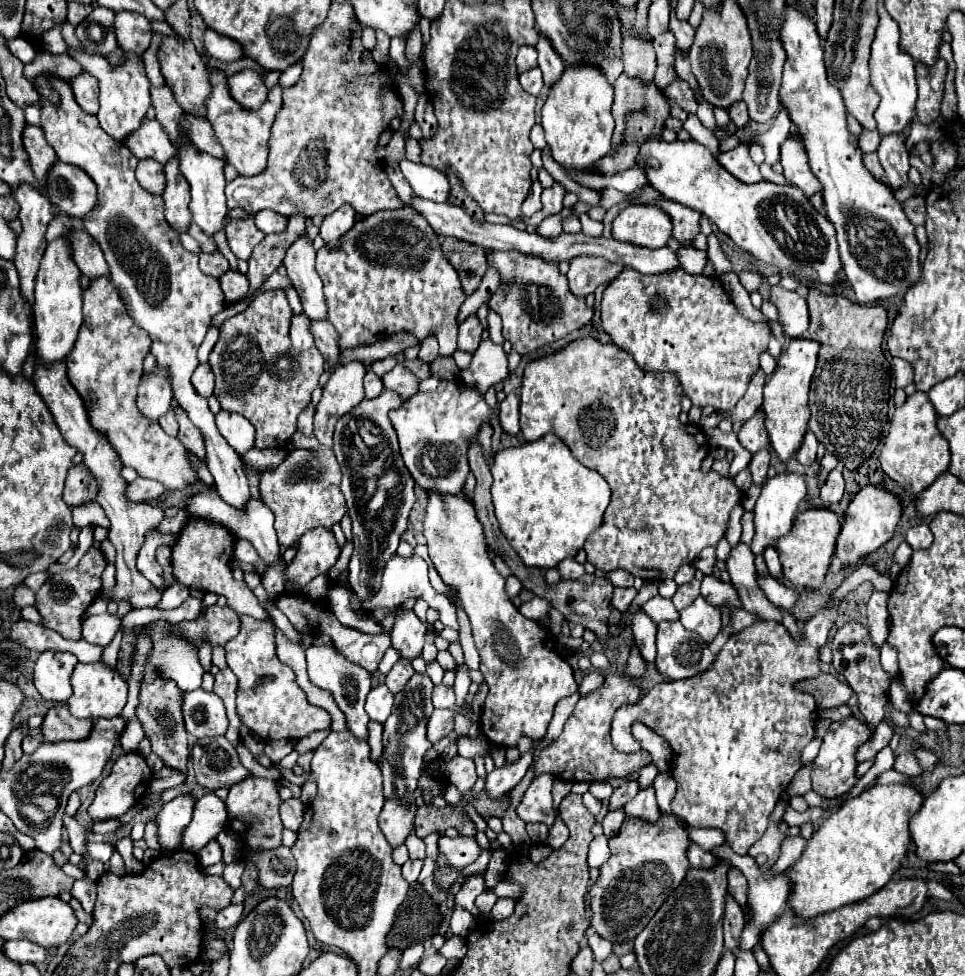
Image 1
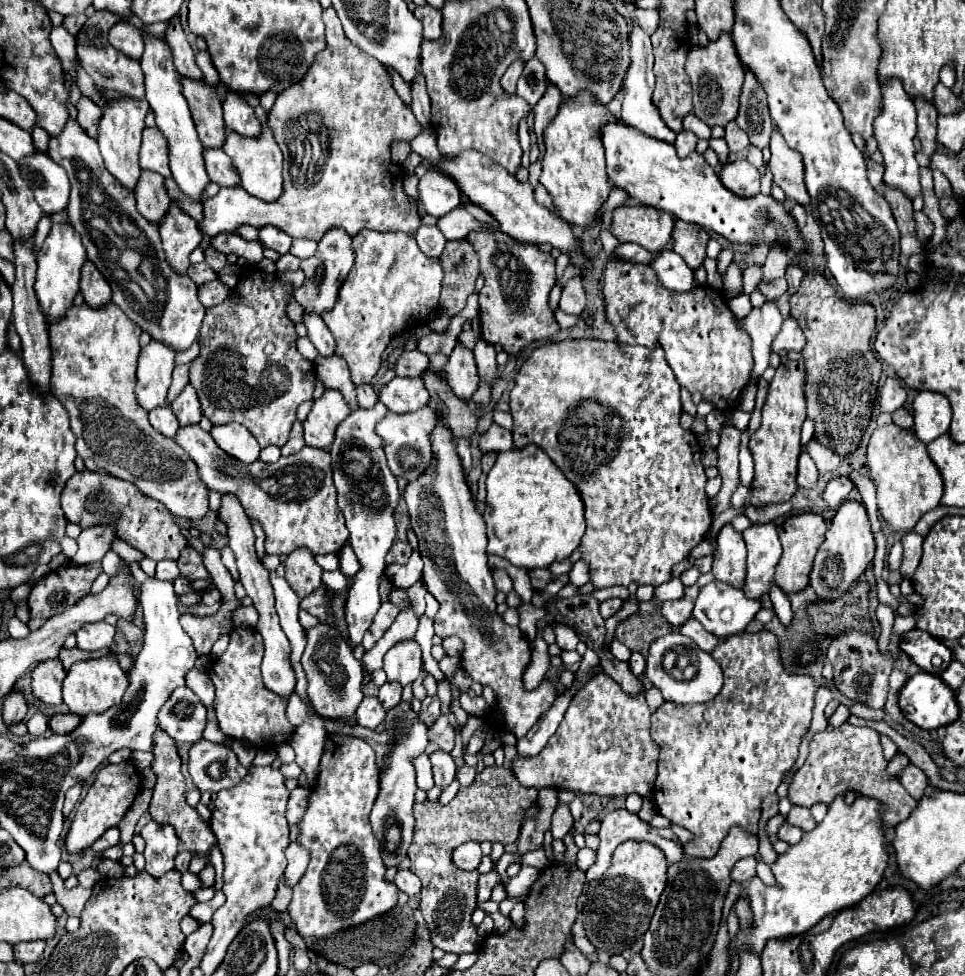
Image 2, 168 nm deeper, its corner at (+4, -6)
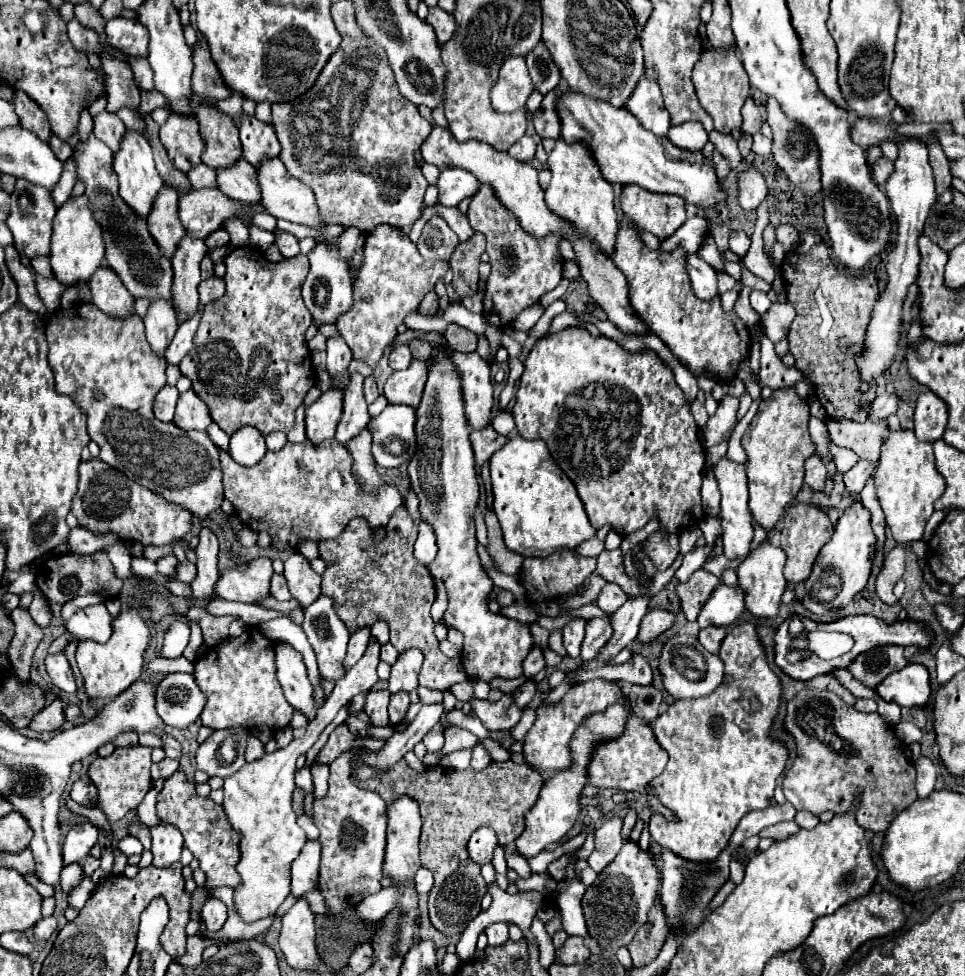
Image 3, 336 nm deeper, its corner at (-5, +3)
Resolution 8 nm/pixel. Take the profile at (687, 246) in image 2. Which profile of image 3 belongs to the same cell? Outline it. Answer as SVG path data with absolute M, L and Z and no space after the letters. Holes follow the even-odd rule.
M708 234L708 236L704 238L704 242L702 242L700 250L698 250L698 256L700 256L702 260L706 260L714 270L724 270L724 268L722 268L722 262L720 262L720 252L718 252L718 248L716 248L716 244L714 244L714 236L712 236L712 234Z

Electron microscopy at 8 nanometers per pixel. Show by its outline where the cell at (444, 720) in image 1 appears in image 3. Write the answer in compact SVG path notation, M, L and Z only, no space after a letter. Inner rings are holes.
M458 726L446 728L446 730L444 730L444 738L446 738L446 744L444 744L444 748L442 748L440 754L434 754L434 758L436 758L434 764L436 764L444 754L450 754L450 752L456 752L456 750L474 748L476 742L478 742L478 738L476 738L472 732L468 732L468 730L464 730L464 728L458 728Z

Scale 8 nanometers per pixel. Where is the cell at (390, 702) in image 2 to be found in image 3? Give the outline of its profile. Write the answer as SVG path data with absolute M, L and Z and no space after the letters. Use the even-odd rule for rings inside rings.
M396 692L392 694L390 698L390 722L402 722L404 716L406 716L406 710L410 706L410 700L408 700L408 694L406 692Z

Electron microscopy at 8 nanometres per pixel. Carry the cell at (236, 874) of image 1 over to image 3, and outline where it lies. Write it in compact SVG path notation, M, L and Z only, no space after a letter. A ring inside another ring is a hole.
M206 898L204 906L200 910L200 918L210 932L220 930L222 924L226 922L226 904L218 898Z

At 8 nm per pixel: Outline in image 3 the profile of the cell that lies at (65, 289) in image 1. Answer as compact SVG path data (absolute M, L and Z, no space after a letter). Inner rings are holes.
M84 196L66 200L56 216L54 216L54 232L52 232L52 246L50 246L50 266L54 278L64 286L74 286L78 282L88 280L104 260L104 242L100 224L96 224L92 210Z

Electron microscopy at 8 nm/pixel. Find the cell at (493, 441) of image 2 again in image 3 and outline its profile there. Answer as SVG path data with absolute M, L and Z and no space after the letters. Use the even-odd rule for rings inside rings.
M488 424L488 428L480 428L480 430L474 430L470 434L470 442L472 442L472 448L474 448L474 456L476 456L476 464L484 464L500 446L504 446L508 442L506 436L498 434L492 424Z

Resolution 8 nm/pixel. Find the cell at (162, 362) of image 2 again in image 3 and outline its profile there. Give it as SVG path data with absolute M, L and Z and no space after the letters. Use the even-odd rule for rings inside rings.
M164 300L152 302L148 314L144 316L144 326L146 326L146 340L152 352L164 360L164 352L178 330L174 308Z

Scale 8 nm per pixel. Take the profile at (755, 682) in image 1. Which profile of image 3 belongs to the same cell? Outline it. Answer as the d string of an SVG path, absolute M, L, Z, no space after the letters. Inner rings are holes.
M750 622L736 624L728 630L718 656L726 664L726 678L722 686L710 696L696 700L676 700L654 722L652 730L662 748L668 750L668 768L656 780L652 788L660 802L676 814L676 822L666 822L662 816L650 818L652 838L672 850L674 854L692 862L710 862L728 846L728 840L738 826L740 818L752 810L764 810L774 794L776 780L784 772L788 762L788 746L782 740L770 736L774 718L782 702L782 682L768 666L766 650L758 638L756 626Z

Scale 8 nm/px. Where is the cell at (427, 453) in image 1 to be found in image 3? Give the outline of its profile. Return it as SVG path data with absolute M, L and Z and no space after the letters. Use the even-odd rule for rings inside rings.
M388 404L380 416L372 418L372 454L376 456L376 464L384 468L398 468L402 464L408 464L416 454L416 408L402 406L402 404Z

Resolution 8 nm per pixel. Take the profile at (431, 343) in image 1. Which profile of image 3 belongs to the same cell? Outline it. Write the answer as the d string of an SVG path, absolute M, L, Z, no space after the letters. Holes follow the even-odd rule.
M398 346L398 348L388 356L388 360L390 360L390 366L392 366L394 370L404 370L404 368L408 368L410 362L412 362L412 352L410 352L408 346Z

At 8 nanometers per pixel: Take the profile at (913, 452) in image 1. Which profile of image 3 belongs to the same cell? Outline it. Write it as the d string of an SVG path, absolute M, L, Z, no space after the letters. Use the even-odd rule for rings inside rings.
M890 430L882 442L882 456L874 470L876 494L886 516L886 524L896 542L924 538L924 526L934 512L934 502L944 494L944 476L936 470L930 442L920 442L914 430Z

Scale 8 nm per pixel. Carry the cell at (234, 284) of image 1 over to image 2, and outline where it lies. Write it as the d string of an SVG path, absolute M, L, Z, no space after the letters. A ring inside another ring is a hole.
M215 279L215 281L199 287L199 301L201 301L203 307L219 305L219 303L225 301L227 297L229 297L229 291L227 291L227 287L225 287L219 279Z

